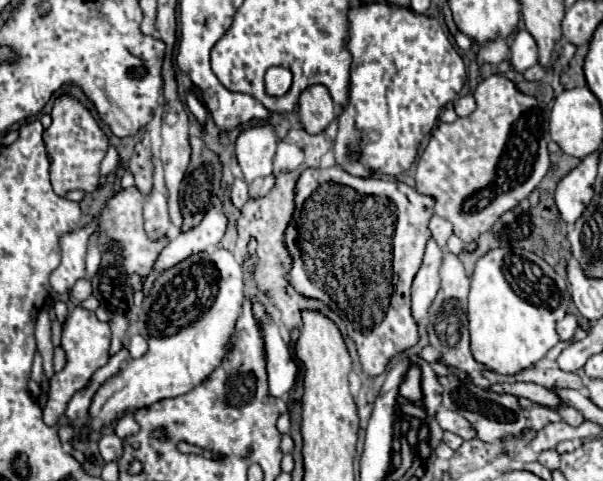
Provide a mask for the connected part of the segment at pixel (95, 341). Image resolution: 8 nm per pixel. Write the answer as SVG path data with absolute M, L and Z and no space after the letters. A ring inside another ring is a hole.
M75 306L73 312L67 316L65 326L63 326L63 338L61 338L61 348L65 350L67 364L61 372L57 372L51 378L51 388L49 388L49 398L43 408L43 420L47 426L55 426L57 420L63 416L67 402L75 392L85 388L89 378L93 376L95 370L107 364L109 360L109 342L111 342L111 330L107 322L97 320L97 316L91 310L85 310L81 306Z

